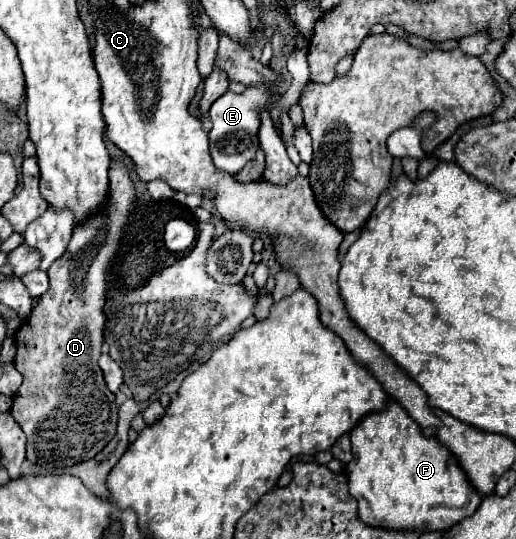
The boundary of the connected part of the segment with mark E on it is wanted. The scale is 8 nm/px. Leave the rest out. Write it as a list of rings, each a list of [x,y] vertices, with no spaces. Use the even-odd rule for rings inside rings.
[[[256,84],[256,86],[248,86],[248,90],[244,94],[234,94],[234,92],[226,92],[224,96],[220,96],[212,108],[210,108],[210,120],[212,120],[212,130],[210,130],[210,156],[214,160],[214,166],[222,172],[228,174],[236,174],[244,168],[244,164],[248,164],[248,160],[252,160],[252,156],[258,150],[258,116],[256,116],[256,108],[266,108],[268,106],[268,98],[272,94]],[[248,150],[248,156],[242,156]]]

